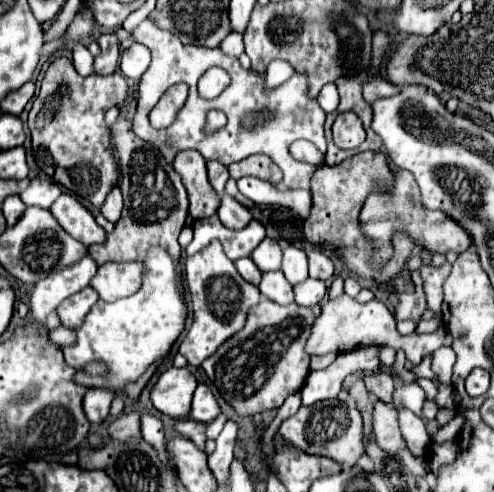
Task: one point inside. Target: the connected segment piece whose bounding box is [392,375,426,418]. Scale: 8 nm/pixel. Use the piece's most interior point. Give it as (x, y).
(412, 397)

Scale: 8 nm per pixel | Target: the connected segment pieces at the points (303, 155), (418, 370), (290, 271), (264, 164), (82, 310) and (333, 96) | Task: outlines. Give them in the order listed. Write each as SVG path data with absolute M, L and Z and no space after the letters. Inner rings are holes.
M294 141L290 145L290 153L294 159L298 161L306 161L306 163L316 163L322 159L322 153L310 143L310 141Z
M428 355L426 359L422 359L422 363L414 367L414 373L416 373L418 377L428 377L428 379L432 379L432 381L438 381L438 375L432 371L432 355Z
M290 245L284 249L284 259L282 259L282 273L286 275L286 279L296 285L306 281L308 277L308 257L302 249Z
M250 155L250 157L246 157L246 159L238 161L238 163L232 163L228 167L228 171L230 171L230 177L234 177L234 179L252 175L252 177L270 181L272 185L278 185L282 181L282 171L266 155Z
M84 287L80 293L72 295L70 299L66 299L60 307L58 307L58 317L60 317L60 323L68 329L76 329L84 317L88 315L88 311L92 309L92 305L98 301L98 295L90 289L90 287Z
M328 83L326 87L322 87L322 91L318 95L318 103L326 113L336 111L336 107L338 107L338 89L336 89L334 83Z

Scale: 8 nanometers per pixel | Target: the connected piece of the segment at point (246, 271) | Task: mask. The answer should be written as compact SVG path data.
M246 257L246 259L238 259L238 261L234 261L234 265L236 265L238 273L240 273L248 283L252 283L252 285L258 285L258 283L260 283L260 275L262 275L262 271L254 265L254 261L252 261L250 257Z

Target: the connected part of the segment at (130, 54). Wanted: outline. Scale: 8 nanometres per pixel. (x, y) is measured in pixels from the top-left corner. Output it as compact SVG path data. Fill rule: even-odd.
M134 43L120 55L120 71L130 81L140 81L148 65L150 65L150 51L146 51L146 47L140 43Z

